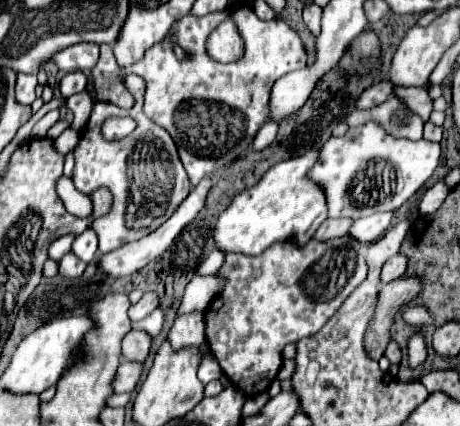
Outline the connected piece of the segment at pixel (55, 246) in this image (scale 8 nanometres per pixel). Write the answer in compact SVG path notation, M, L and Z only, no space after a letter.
M64 234L64 236L56 238L56 240L50 244L50 248L48 248L48 256L50 256L52 260L60 260L64 254L68 254L68 252L72 250L74 238L76 238L74 234Z

